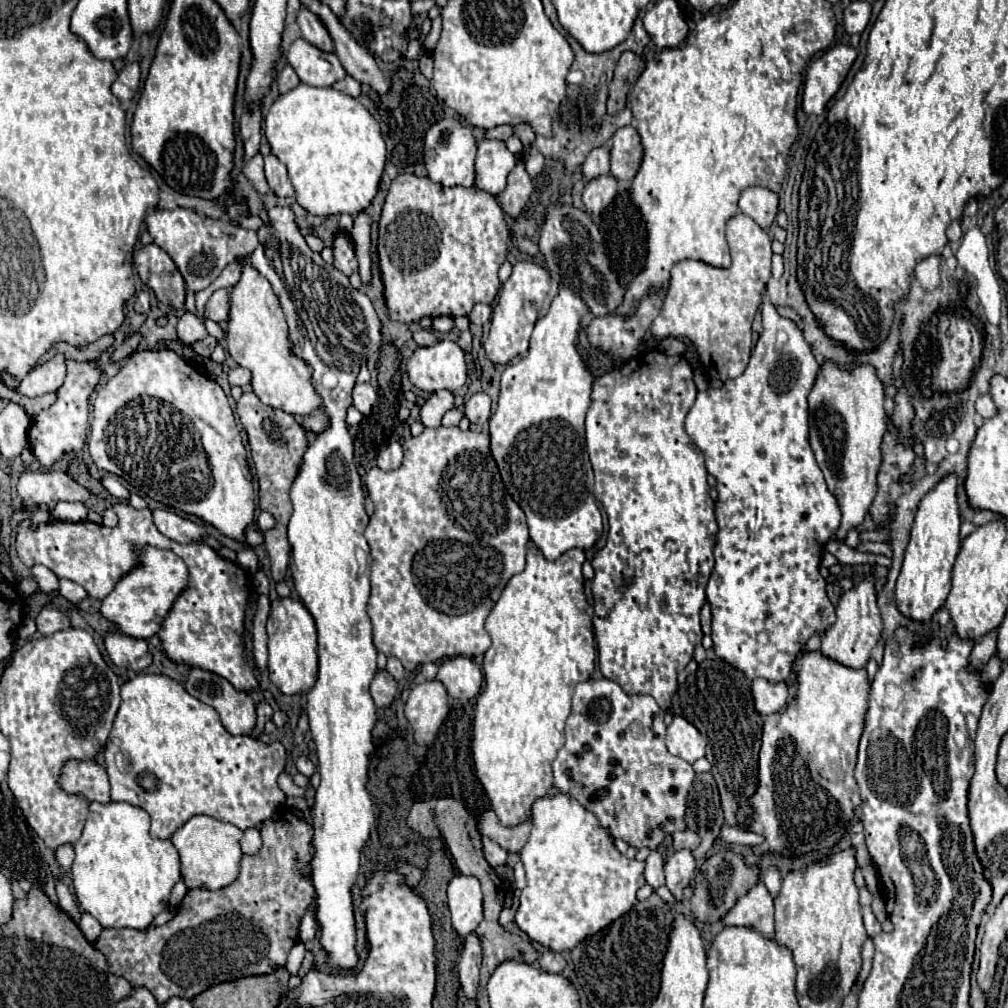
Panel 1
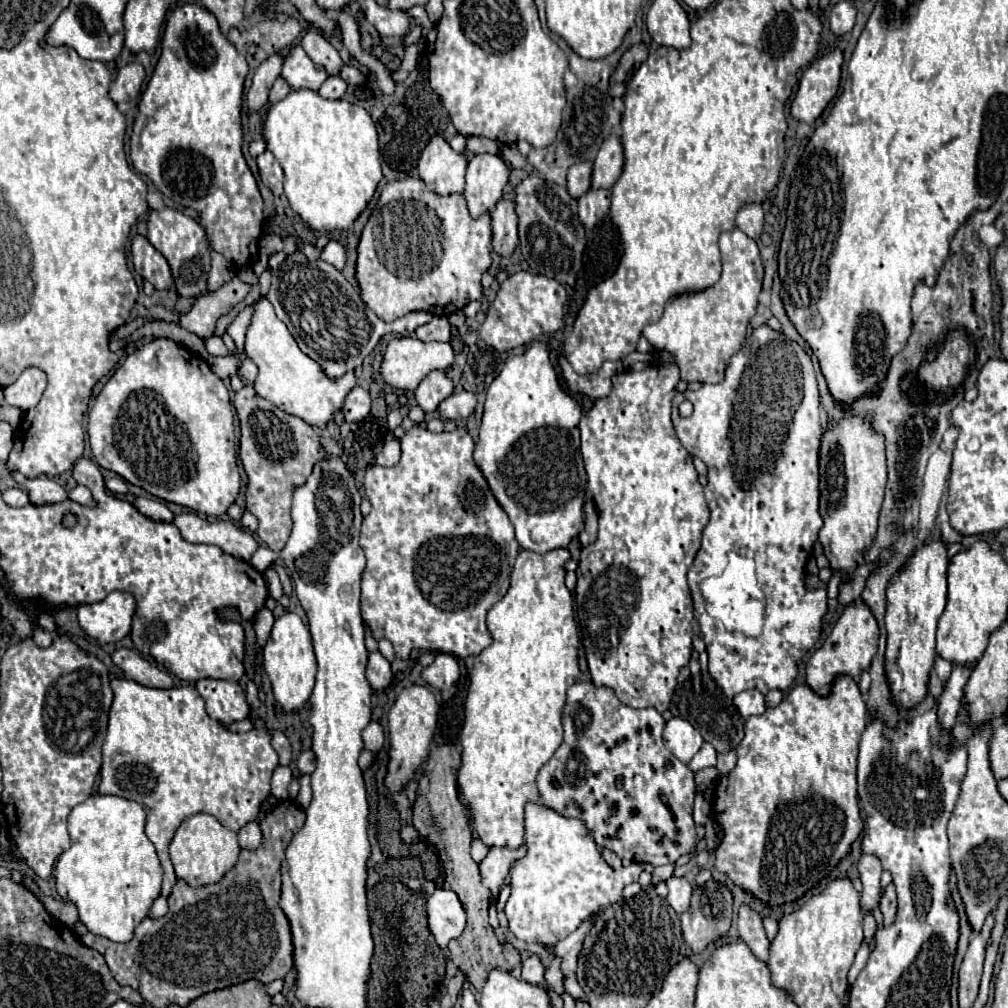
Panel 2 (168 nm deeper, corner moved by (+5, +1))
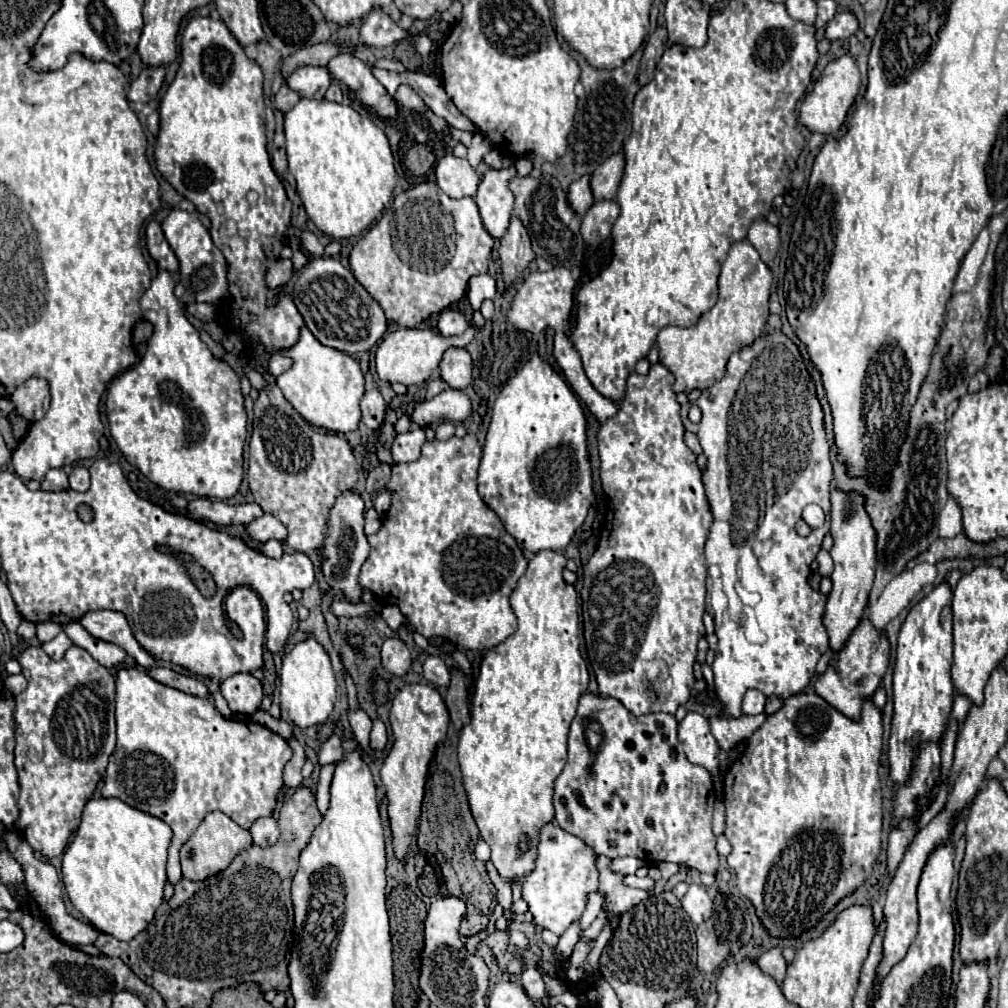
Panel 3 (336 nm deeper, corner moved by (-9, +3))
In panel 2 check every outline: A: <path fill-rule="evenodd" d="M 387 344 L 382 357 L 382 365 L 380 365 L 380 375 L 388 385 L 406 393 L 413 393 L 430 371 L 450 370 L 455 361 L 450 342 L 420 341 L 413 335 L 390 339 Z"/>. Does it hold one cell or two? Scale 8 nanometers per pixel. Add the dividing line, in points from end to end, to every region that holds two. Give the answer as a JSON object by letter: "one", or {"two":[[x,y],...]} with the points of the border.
{"A":"one"}

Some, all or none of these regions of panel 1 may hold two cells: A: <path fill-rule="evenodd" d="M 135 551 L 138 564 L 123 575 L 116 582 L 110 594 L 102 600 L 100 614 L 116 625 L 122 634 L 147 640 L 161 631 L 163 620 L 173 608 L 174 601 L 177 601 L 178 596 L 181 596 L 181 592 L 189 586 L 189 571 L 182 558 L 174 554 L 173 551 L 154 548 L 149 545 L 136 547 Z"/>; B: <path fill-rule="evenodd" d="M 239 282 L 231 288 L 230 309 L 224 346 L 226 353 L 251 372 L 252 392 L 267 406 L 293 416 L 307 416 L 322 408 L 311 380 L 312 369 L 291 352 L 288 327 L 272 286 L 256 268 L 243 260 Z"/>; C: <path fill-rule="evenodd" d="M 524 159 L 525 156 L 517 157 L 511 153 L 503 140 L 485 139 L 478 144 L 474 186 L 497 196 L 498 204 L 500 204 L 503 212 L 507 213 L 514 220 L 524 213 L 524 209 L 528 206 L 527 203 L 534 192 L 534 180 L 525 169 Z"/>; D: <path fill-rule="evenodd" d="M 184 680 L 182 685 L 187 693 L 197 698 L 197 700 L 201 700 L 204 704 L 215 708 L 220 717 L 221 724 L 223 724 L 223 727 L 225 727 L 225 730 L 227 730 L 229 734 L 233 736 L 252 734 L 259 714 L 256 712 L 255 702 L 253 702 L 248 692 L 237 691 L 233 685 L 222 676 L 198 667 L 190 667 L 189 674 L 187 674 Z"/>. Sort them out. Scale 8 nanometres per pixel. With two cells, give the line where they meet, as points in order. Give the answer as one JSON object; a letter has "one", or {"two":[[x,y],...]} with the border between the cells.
{"A":"one","B":"one","C":{"two":[[518,157],[516,163],[508,172],[504,188],[497,196]]},"D":"one"}

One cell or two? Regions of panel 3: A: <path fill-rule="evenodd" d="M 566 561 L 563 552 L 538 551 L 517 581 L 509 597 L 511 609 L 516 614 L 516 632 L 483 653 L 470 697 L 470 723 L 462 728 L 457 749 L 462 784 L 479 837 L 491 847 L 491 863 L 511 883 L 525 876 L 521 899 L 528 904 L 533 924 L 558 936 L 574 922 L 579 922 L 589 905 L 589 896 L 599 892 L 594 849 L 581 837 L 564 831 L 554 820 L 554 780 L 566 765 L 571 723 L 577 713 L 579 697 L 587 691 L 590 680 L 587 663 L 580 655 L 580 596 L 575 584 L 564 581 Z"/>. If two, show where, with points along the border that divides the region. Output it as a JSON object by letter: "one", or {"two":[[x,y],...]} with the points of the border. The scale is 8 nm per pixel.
{"A":{"two":[[553,820],[549,820],[539,831],[534,866],[525,876]]}}

